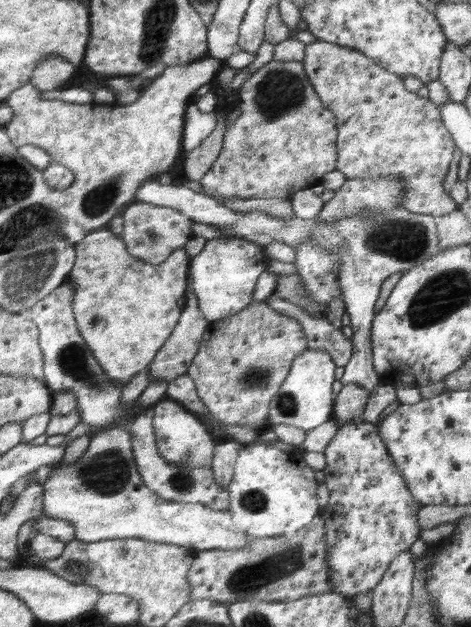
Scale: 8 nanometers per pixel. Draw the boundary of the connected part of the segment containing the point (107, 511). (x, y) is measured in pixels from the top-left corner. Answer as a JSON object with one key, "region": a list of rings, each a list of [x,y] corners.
{"region":[[[128,426],[111,428],[93,434],[88,450],[82,458],[72,464],[53,463],[54,469],[42,485],[43,514],[53,519],[68,520],[72,524],[75,539],[97,542],[107,539],[142,538],[179,546],[191,546],[196,552],[205,549],[243,548],[251,536],[237,527],[233,514],[209,508],[201,503],[180,503],[165,500],[157,492],[147,488],[138,465],[135,464],[133,444]]]}

